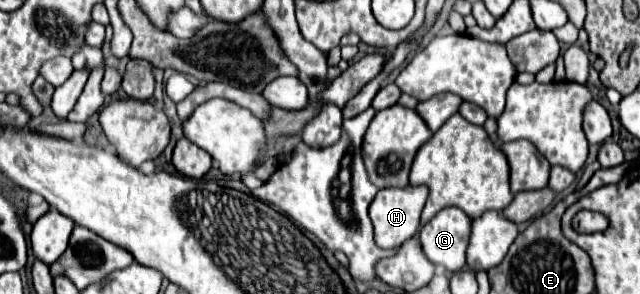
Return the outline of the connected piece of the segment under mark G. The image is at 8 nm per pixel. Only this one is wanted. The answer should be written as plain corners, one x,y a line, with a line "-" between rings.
443,208
421,228
421,246
433,264
441,264
451,272
465,266
471,218
459,208

